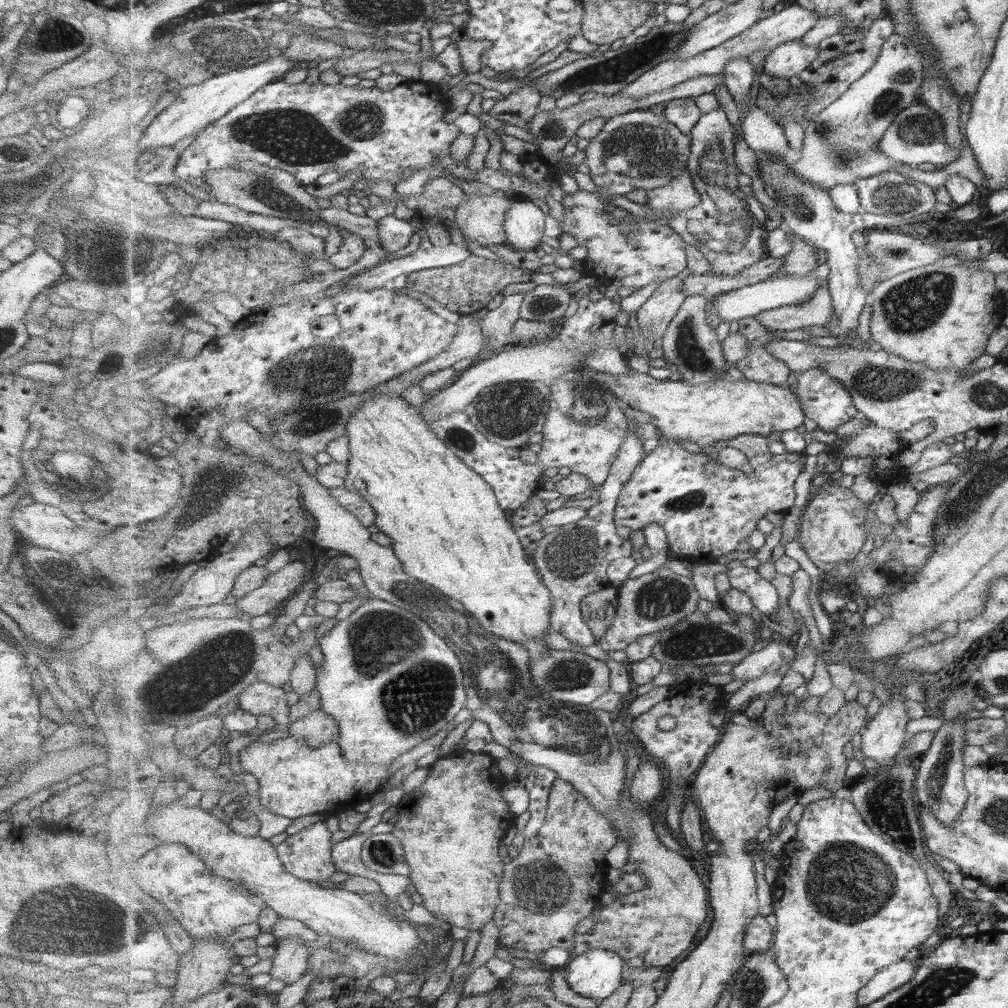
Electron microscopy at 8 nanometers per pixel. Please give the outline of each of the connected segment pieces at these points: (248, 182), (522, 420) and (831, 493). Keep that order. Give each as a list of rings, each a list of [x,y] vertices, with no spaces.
[[[247,160],[221,170],[207,172],[205,182],[211,186],[210,194],[223,204],[238,206],[258,215],[311,221],[314,227],[313,232],[323,238],[329,236],[329,228],[323,224],[323,208],[317,206],[315,196],[309,194],[304,185],[289,172]]]
[[[520,380],[499,382],[493,386],[485,386],[466,412],[471,422],[479,428],[479,432],[485,434],[491,442],[503,444],[507,448],[523,448],[530,444],[531,434],[545,431],[550,400],[551,388],[548,384]]]
[[[837,485],[825,487],[821,494],[807,503],[800,518],[801,532],[796,540],[821,573],[831,574],[839,564],[851,562],[867,540],[865,516],[868,507],[858,500],[852,488]]]

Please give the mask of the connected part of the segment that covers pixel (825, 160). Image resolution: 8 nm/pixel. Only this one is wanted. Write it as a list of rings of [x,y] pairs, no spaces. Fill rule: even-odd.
[[[893,34],[883,44],[879,59],[865,74],[864,78],[857,80],[850,90],[847,90],[836,102],[819,111],[813,119],[803,121],[806,128],[805,142],[803,144],[802,157],[792,166],[792,170],[805,181],[811,181],[819,187],[831,190],[837,185],[856,183],[859,179],[869,178],[892,169],[907,166],[886,156],[880,150],[879,142],[883,140],[885,132],[901,112],[920,101],[921,87],[926,80],[924,72],[924,60],[915,44],[911,44],[903,35]]]

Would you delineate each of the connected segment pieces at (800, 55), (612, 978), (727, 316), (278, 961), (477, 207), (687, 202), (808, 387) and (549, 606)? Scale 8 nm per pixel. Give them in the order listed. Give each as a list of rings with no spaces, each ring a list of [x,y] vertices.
[[[801,39],[777,46],[765,61],[764,71],[778,78],[800,76],[820,56],[820,46],[806,46]]]
[[[591,949],[572,957],[564,970],[565,977],[577,993],[600,1002],[613,996],[621,987],[625,961],[619,953]]]
[[[814,274],[771,278],[716,296],[708,302],[706,310],[711,310],[711,312],[717,314],[722,322],[738,323],[741,320],[759,316],[771,310],[805,303],[811,299],[815,290],[819,290],[819,288],[821,288],[821,282],[817,280]]]
[[[287,937],[275,942],[276,953],[270,976],[290,985],[305,975],[313,946],[305,946],[303,937]]]
[[[504,193],[492,195],[467,195],[467,200],[457,207],[455,221],[461,234],[481,246],[505,244],[507,211],[514,198]]]
[[[687,167],[671,183],[648,191],[647,204],[645,206],[662,212],[669,210],[671,214],[681,213],[699,206],[702,193],[694,186],[693,175]]]
[[[815,368],[796,375],[796,392],[803,411],[821,429],[835,432],[837,426],[861,415],[851,392],[845,388],[845,384],[841,384],[841,380],[831,378],[829,374]]]
[[[381,394],[375,397],[369,397],[351,415],[349,425],[347,425],[346,435],[349,436],[351,456],[347,462],[349,473],[347,473],[344,487],[350,492],[358,493],[368,504],[373,506],[377,514],[376,526],[380,532],[394,539],[391,548],[402,561],[406,572],[420,582],[429,584],[445,593],[445,595],[463,603],[467,611],[475,615],[488,632],[500,636],[500,638],[511,640],[516,644],[548,652],[549,649],[539,639],[545,635],[547,628],[551,627],[551,613],[553,613],[553,594],[551,594],[551,590],[543,583],[542,577],[538,574],[538,569],[531,562],[525,546],[519,539],[514,525],[509,520],[507,510],[503,509],[498,502],[494,488],[487,483],[483,476],[475,472],[475,469],[469,467],[463,459],[455,455],[443,439],[437,437],[437,433],[431,429],[431,423],[423,420],[421,406],[412,406],[400,395]]]

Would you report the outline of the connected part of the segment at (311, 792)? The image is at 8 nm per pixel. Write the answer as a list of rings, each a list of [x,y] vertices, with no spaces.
[[[291,734],[273,742],[253,741],[238,752],[238,760],[242,768],[255,777],[260,784],[258,789],[261,804],[275,814],[292,819],[309,816],[309,814],[338,814],[351,810],[353,806],[369,801],[384,788],[385,782],[392,776],[391,768],[387,767],[388,764],[364,766],[359,761],[345,759],[339,740],[319,745],[315,749],[315,747],[309,747],[305,739],[299,739]]]

